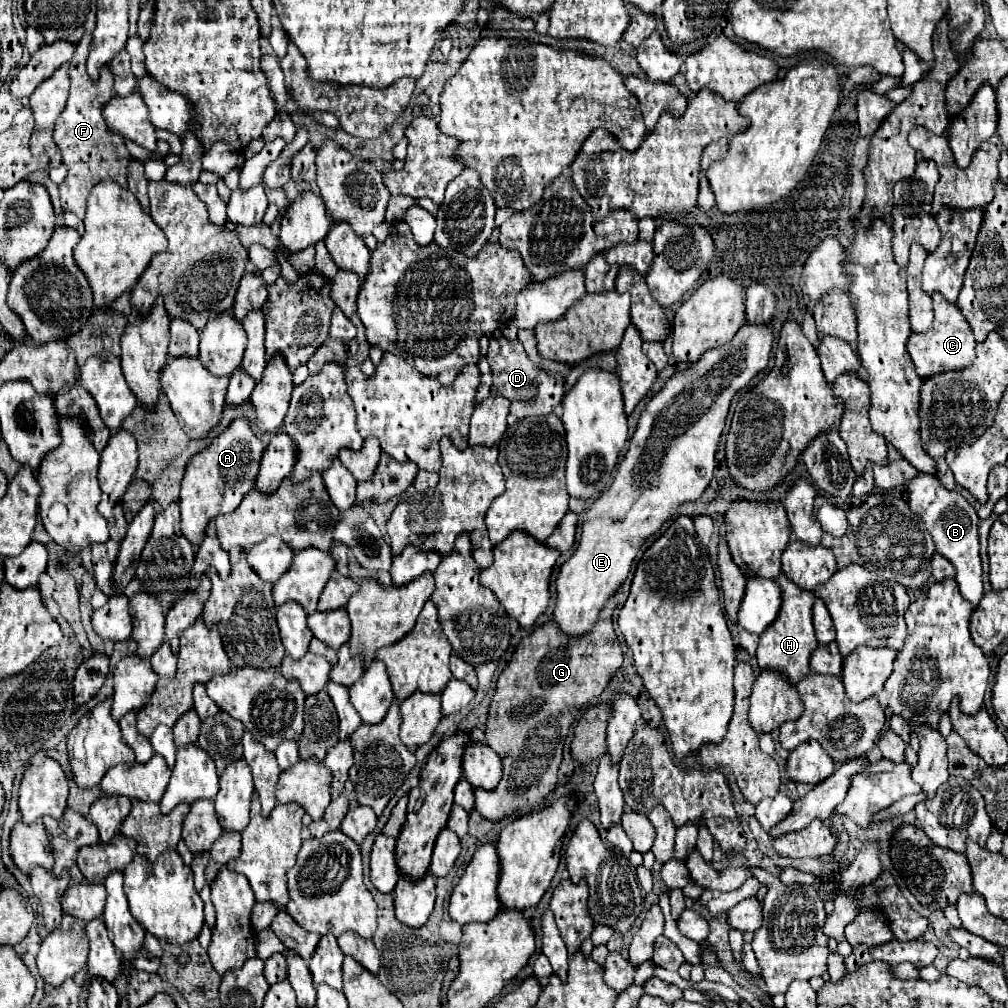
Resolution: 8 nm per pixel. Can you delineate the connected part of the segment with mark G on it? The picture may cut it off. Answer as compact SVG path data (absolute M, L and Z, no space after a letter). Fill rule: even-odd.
M613 595L607 601L605 609L601 611L599 623L591 629L591 633L583 637L563 635L563 631L557 629L555 621L551 619L545 625L537 627L531 635L523 637L517 649L513 651L513 659L509 661L509 665L497 679L495 697L493 697L489 717L487 717L485 741L503 761L503 779L493 791L475 789L475 809L485 819L501 821L503 817L511 817L511 815L519 817L545 805L547 797L551 795L557 783L557 769L561 765L563 745L569 735L569 727L573 725L581 707L603 693L603 689L609 685L611 677L617 673L617 669L623 663L623 653L621 653L617 635L613 631L615 607L617 607L617 597Z

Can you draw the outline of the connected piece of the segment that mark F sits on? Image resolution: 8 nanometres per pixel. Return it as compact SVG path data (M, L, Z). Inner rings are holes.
M72 61L67 73L71 77L71 93L67 99L67 107L55 123L53 133L55 145L61 151L63 165L69 171L65 181L59 185L59 197L63 211L71 211L79 219L83 219L89 191L103 179L111 179L121 187L127 187L127 165L135 157L129 153L125 141L115 135L103 121L103 105L107 105L107 101L113 97L113 75L109 67L101 69L101 77L97 83L89 79L85 64Z

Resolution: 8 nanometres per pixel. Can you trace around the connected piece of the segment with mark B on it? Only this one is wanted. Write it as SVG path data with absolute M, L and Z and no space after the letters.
M919 473L915 479L909 481L907 493L909 493L909 507L911 507L911 511L921 517L921 521L927 527L927 531L933 535L937 551L955 565L955 569L957 569L955 581L959 583L961 595L973 607L977 607L981 597L983 597L983 583L981 583L979 539L977 539L979 517L975 515L975 509L967 503L967 499L963 495L959 495L957 491L945 489L937 481L937 477L925 475L925 473Z

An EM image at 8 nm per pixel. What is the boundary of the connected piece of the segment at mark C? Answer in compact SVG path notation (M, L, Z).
M933 293L933 311L935 311L935 319L933 319L931 329L923 335L913 333L907 343L907 351L915 363L915 371L923 379L927 379L935 373L961 371L975 361L975 339L973 339L971 327L967 325L965 317L961 315L959 307L955 303L945 301L941 297L941 293Z

